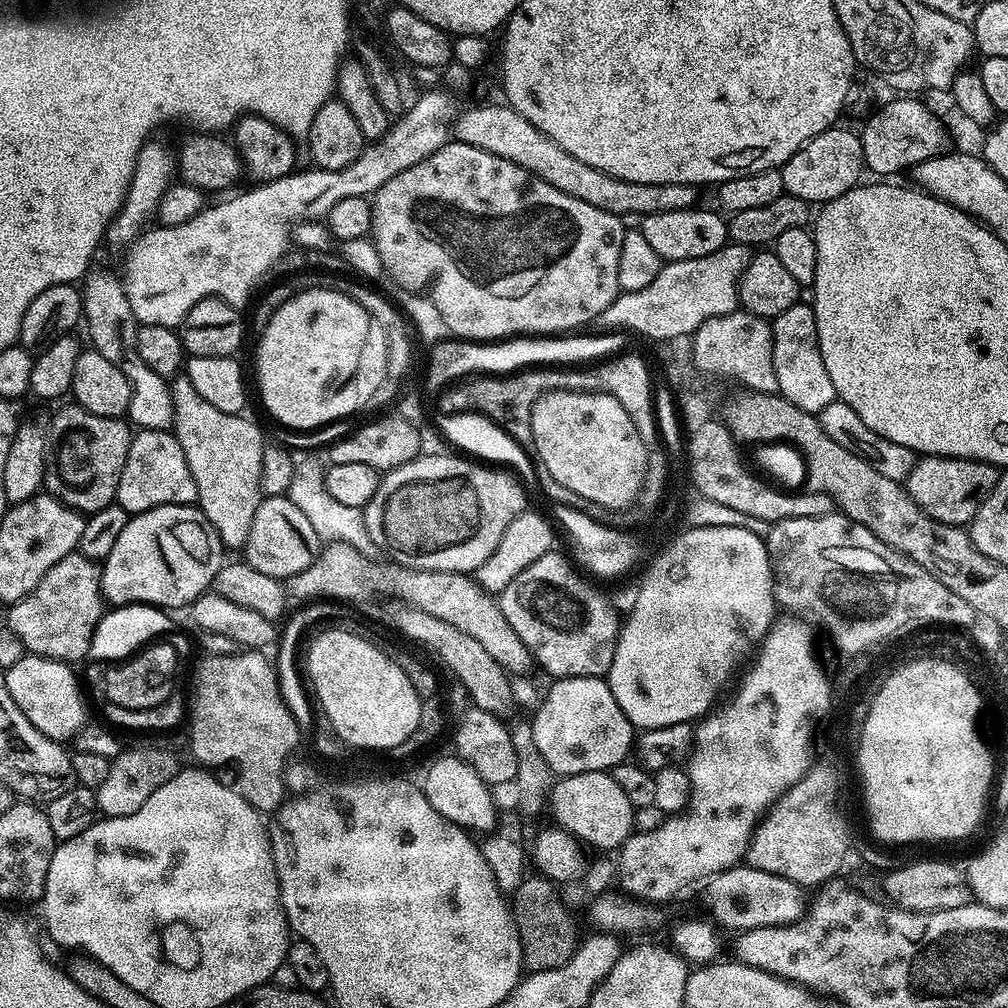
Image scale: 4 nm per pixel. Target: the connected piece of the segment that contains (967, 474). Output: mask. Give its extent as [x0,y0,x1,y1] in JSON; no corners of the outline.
[906,454,1000,526]

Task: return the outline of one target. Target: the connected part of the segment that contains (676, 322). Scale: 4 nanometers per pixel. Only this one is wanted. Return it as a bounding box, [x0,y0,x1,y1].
[599,242,749,342]

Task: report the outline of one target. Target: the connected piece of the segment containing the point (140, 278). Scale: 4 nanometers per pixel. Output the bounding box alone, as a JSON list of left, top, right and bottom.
[122,90,460,329]

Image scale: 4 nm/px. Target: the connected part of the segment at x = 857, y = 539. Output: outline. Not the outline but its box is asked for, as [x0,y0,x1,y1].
[766,514,974,651]

